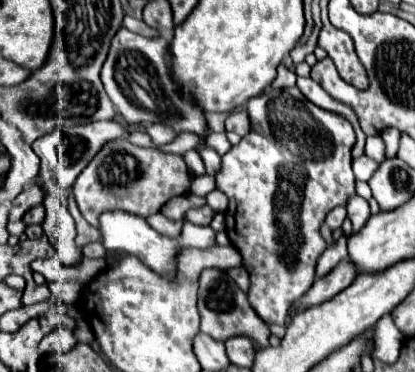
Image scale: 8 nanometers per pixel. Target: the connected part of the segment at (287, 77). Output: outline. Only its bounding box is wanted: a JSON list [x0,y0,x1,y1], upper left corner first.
[272,64,296,88]

